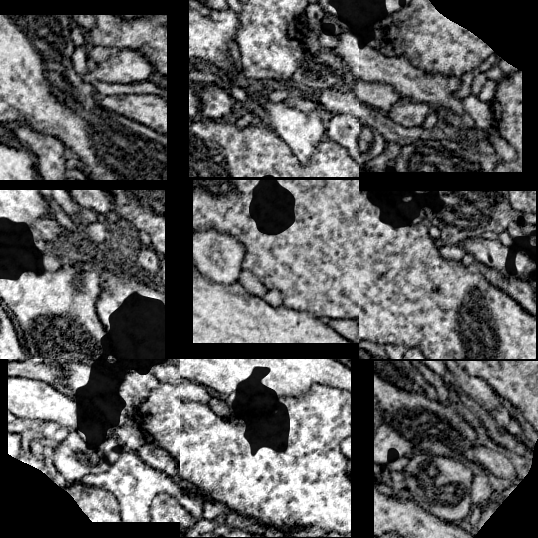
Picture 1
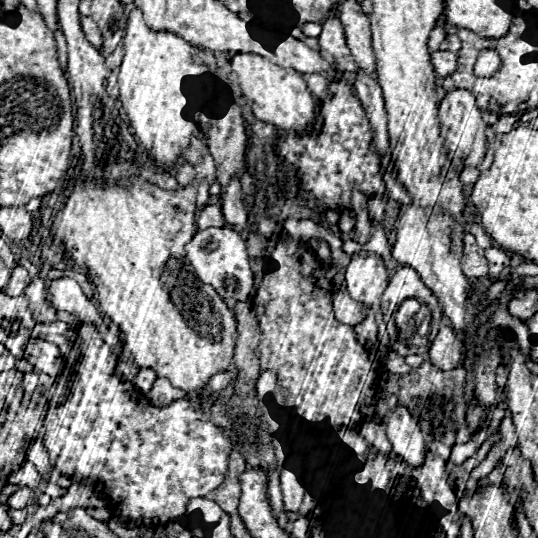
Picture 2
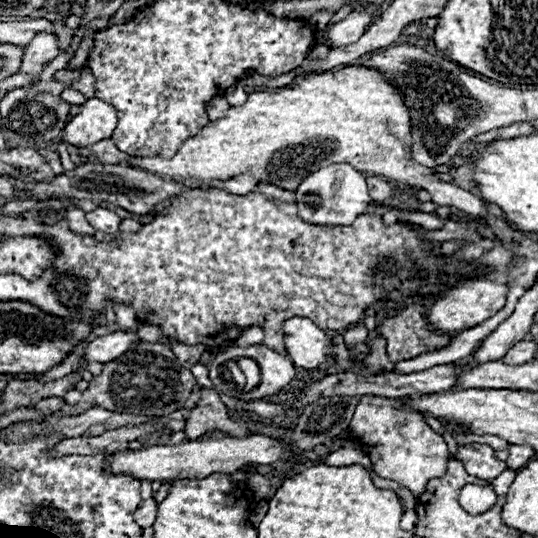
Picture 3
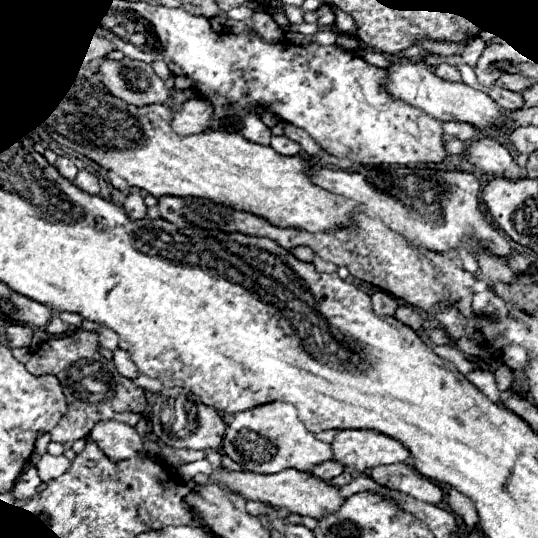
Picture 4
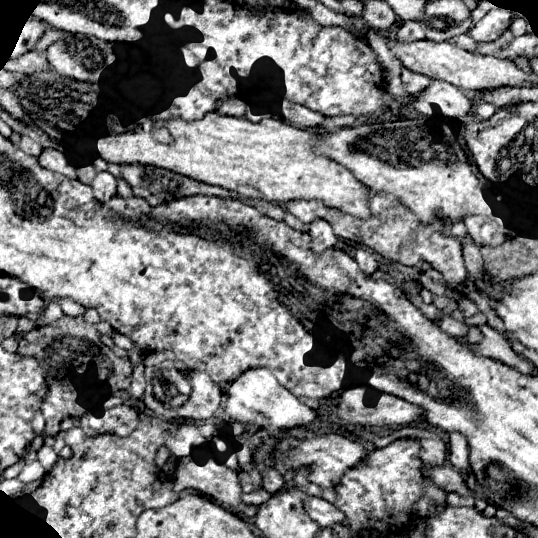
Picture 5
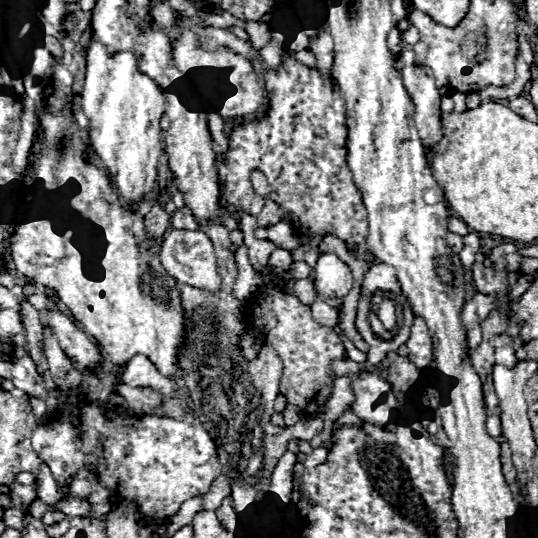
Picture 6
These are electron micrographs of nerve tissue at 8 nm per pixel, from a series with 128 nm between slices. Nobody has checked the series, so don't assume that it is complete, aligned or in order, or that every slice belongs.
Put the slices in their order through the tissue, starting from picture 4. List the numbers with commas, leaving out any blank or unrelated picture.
4, 5, 1, 3, 2, 6

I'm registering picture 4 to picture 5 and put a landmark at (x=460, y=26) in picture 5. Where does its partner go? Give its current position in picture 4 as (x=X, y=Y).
(x=498, y=73)

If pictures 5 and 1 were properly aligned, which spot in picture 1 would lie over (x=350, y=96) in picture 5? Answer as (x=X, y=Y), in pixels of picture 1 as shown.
(x=164, y=388)

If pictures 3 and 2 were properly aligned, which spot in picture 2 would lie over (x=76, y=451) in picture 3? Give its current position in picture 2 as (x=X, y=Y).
(x=527, y=464)

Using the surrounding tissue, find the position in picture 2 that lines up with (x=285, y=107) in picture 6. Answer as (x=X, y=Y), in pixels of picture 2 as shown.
(x=319, y=112)

